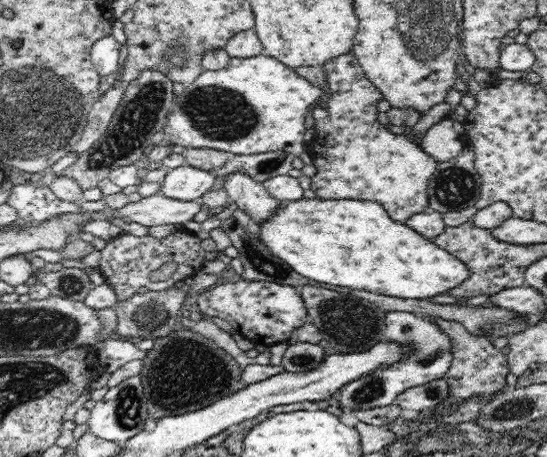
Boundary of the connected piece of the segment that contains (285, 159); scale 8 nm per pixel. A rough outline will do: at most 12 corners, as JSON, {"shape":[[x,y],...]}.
{"shape":[[285,151],[238,155],[213,170],[218,184],[231,171],[259,183],[293,169]]}

